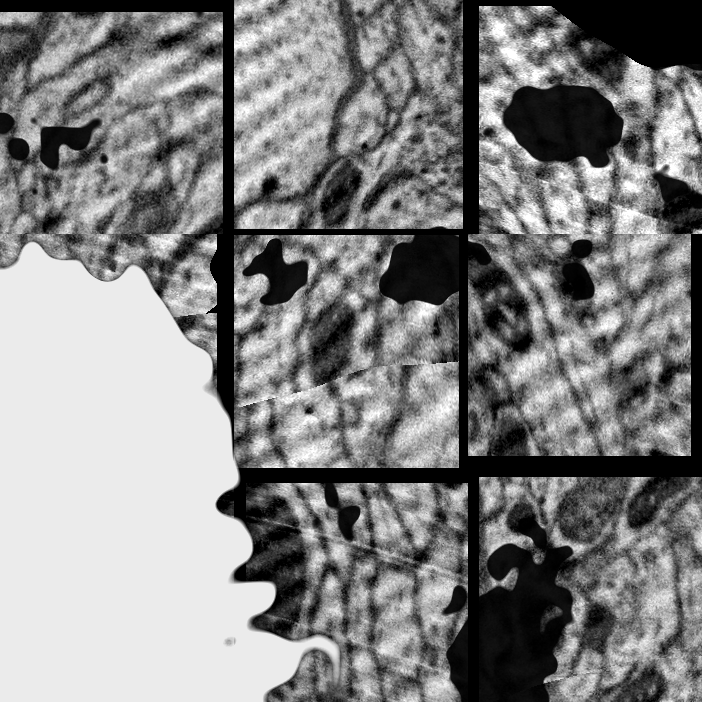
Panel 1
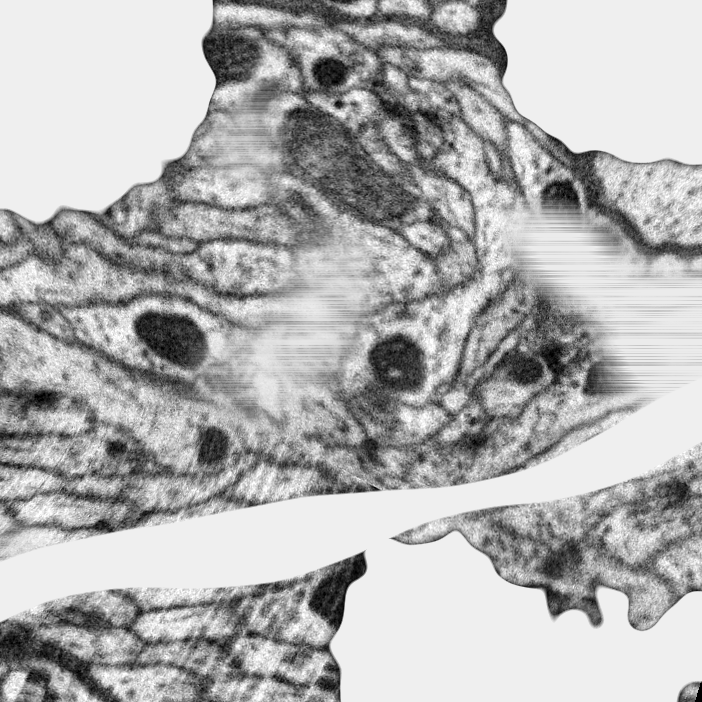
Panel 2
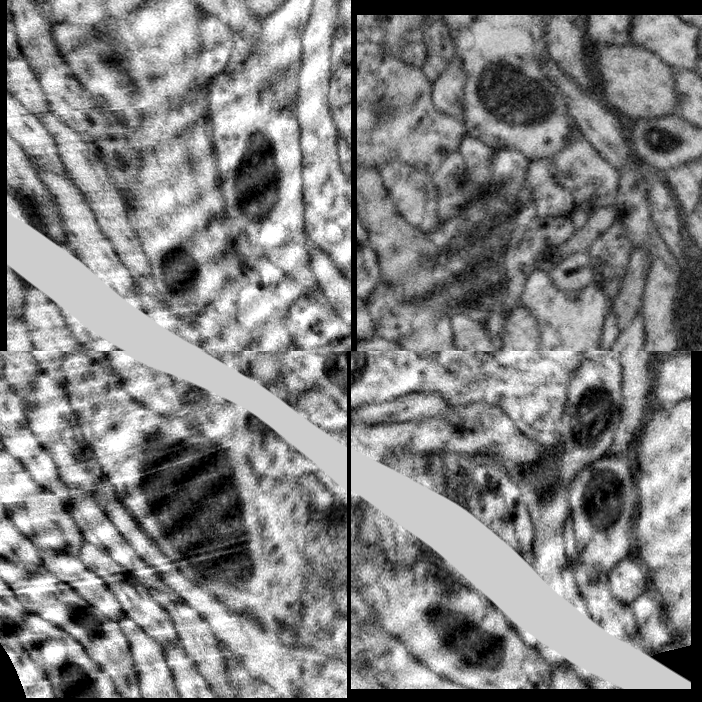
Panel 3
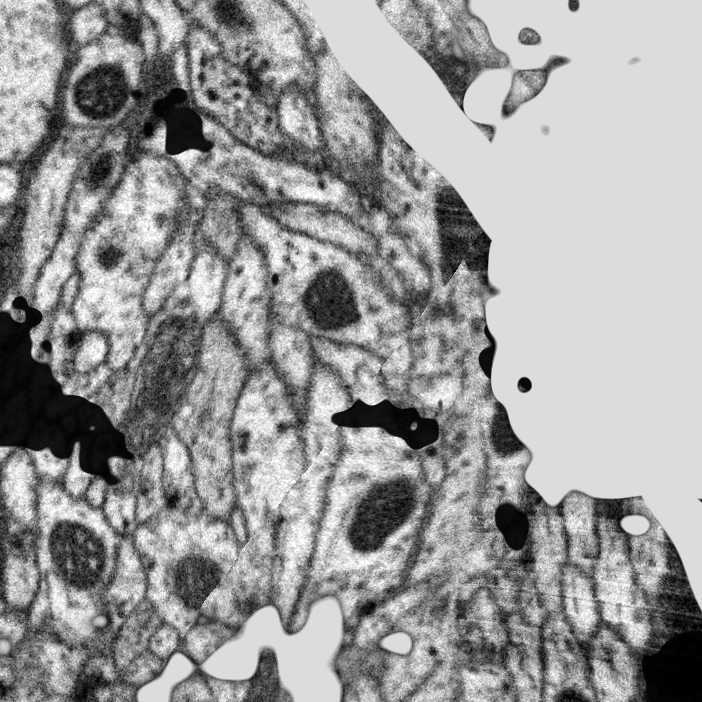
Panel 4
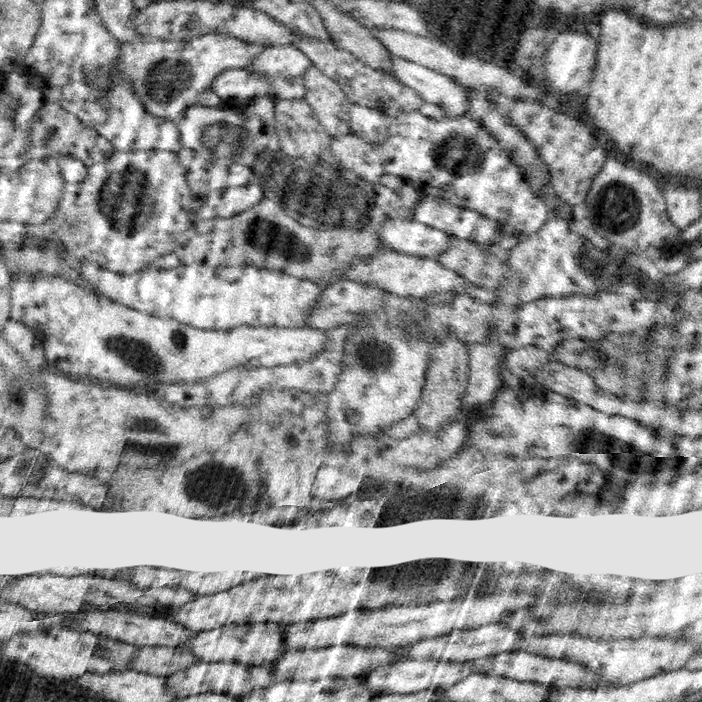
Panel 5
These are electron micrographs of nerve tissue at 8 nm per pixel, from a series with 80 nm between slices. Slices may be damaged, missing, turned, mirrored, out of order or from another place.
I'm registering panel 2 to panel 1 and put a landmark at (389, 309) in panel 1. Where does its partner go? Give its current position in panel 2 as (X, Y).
(187, 400)

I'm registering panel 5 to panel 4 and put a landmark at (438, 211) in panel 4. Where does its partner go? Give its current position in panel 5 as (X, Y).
(489, 495)

